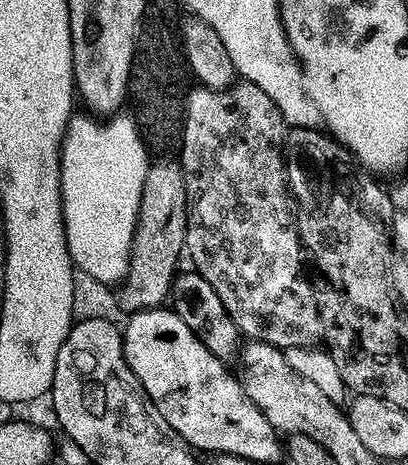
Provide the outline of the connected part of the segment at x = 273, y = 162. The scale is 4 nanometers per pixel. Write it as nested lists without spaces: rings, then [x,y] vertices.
[[[235,82],[228,88],[204,88],[194,86],[190,93],[184,96],[184,119],[182,121],[182,138],[180,149],[180,163],[182,173],[186,179],[186,247],[185,251],[190,252],[190,260],[193,271],[202,275],[204,282],[216,290],[216,298],[224,302],[224,310],[232,318],[232,322],[238,328],[243,337],[250,340],[259,340],[265,344],[270,344],[274,348],[283,350],[288,348],[309,348],[317,345],[320,340],[322,324],[318,320],[319,297],[316,295],[316,288],[306,281],[306,276],[302,273],[302,260],[304,264],[304,249],[302,239],[298,237],[298,225],[296,223],[296,212],[292,207],[292,197],[286,182],[286,161],[284,159],[284,145],[288,125],[280,114],[276,102],[260,90],[260,86],[245,82]]]

